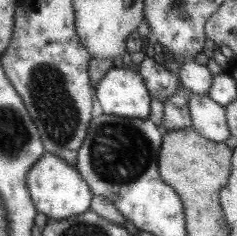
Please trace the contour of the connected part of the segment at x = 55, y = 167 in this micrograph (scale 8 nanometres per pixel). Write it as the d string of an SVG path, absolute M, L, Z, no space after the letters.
M43 152L35 163L31 164L25 176L27 191L33 207L49 218L65 219L87 211L95 198L89 186L81 179L77 170L59 156Z

